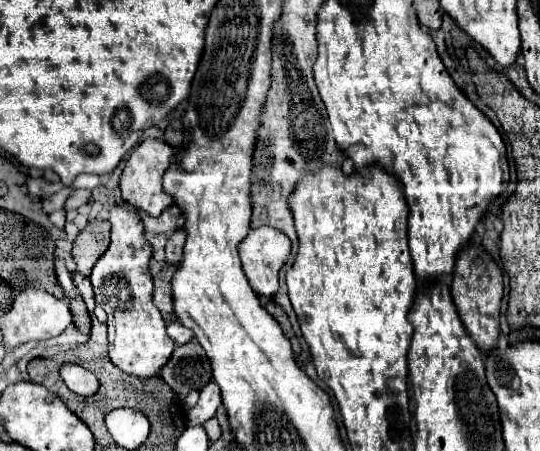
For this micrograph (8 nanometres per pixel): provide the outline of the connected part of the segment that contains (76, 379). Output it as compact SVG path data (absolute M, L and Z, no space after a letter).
M65 364L61 366L61 378L65 380L65 384L69 386L69 390L73 390L75 394L79 396L91 396L97 392L99 388L99 382L95 378L93 372L89 372L87 368L83 366L77 366L77 364Z

